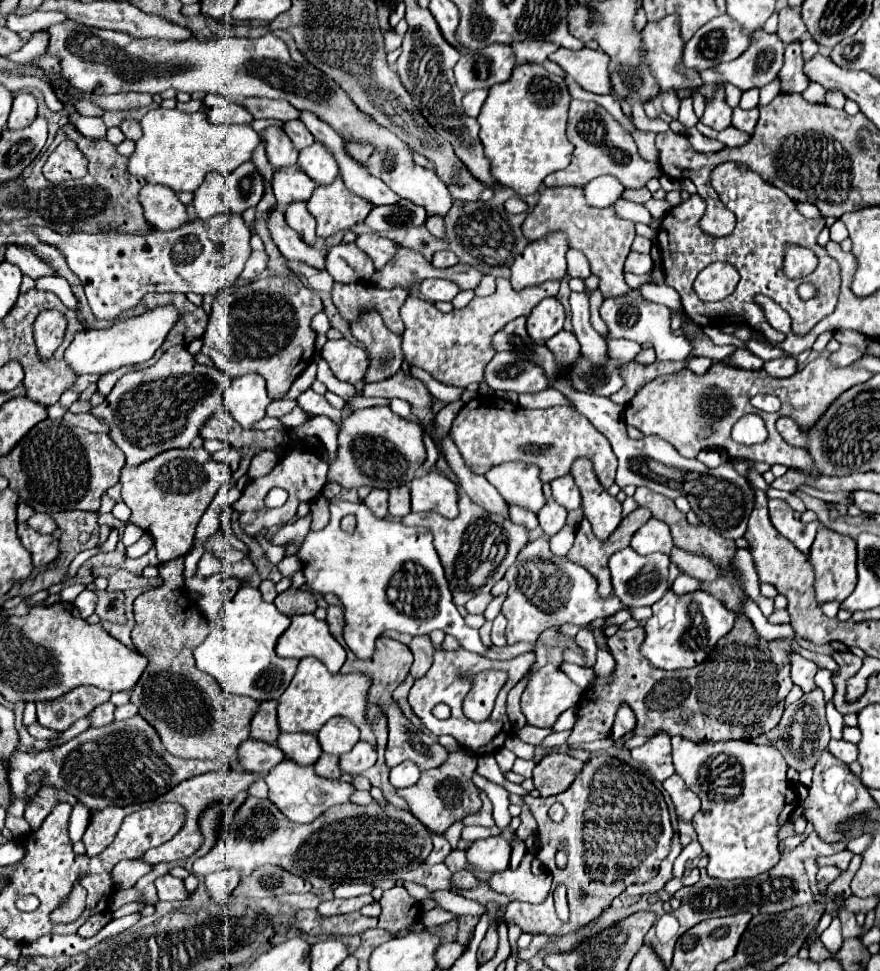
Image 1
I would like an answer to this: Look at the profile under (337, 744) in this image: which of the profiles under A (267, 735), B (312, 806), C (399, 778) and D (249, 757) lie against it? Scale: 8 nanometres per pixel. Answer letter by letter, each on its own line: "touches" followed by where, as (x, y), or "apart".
A: apart
B: apart
C: apart
D: apart

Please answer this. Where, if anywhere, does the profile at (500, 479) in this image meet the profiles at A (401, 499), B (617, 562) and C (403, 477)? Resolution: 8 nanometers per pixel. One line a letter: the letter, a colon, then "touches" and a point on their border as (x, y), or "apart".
A: apart
B: apart
C: apart

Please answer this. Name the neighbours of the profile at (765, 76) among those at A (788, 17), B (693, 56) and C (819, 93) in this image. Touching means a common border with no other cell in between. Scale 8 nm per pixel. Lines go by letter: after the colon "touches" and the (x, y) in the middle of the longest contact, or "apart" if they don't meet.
A: touches (780, 39)
B: touches (730, 60)
C: apart

